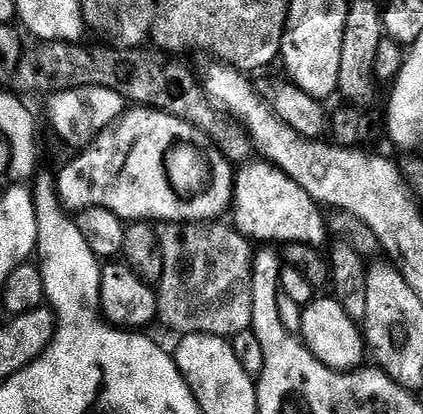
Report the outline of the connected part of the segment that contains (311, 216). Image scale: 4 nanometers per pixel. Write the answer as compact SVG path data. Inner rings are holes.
M252 160L234 178L235 229L256 244L291 244L301 242L310 246L310 234L316 232L324 243L330 238L321 207L290 176L267 160ZM248 166L248 167L247 167ZM260 242L260 243L259 243ZM280 242L280 243L276 243Z

